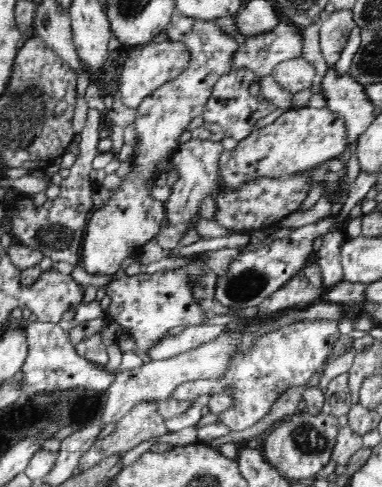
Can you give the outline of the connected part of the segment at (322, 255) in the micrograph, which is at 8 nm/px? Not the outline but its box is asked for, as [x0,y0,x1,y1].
[316,228,346,292]

